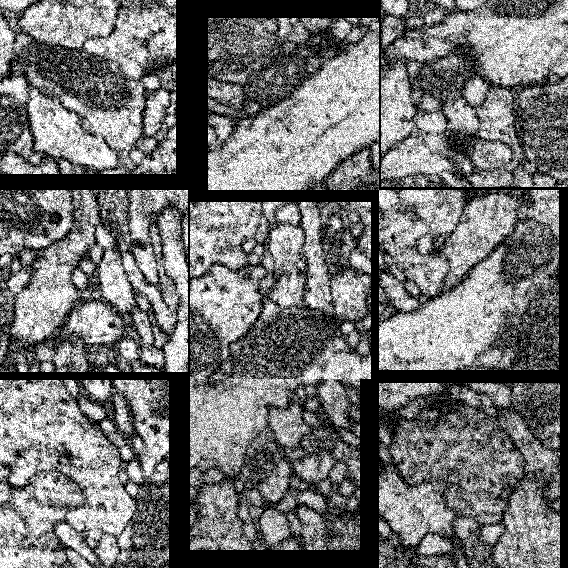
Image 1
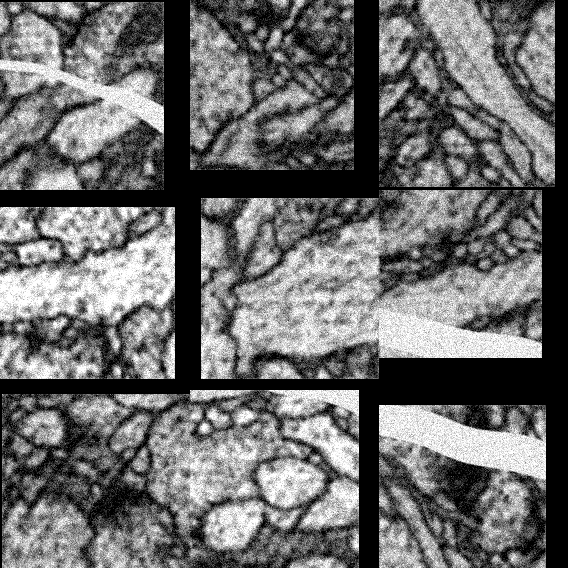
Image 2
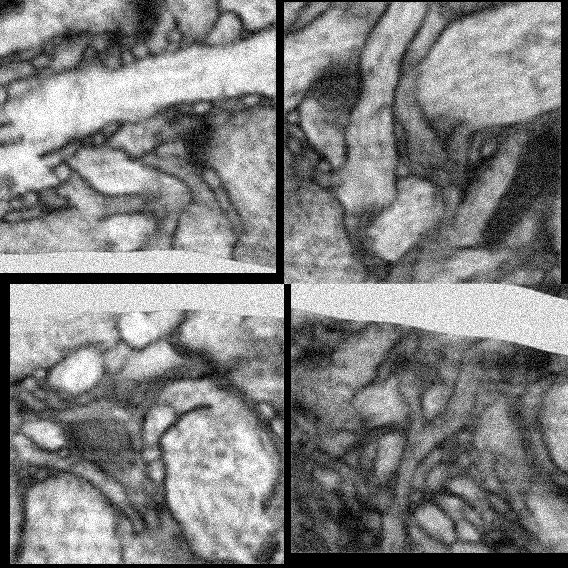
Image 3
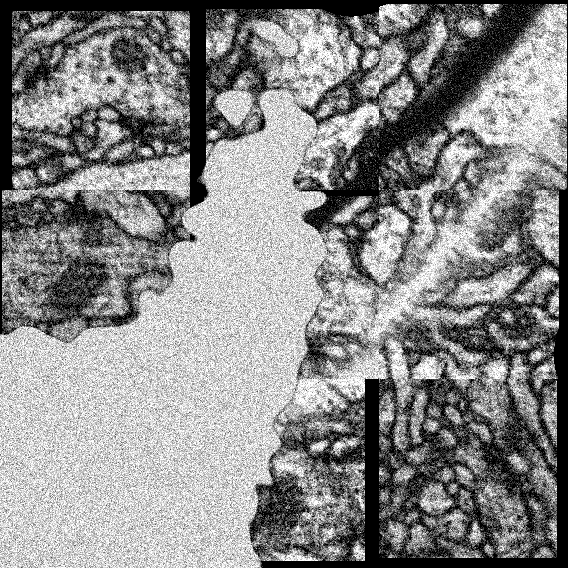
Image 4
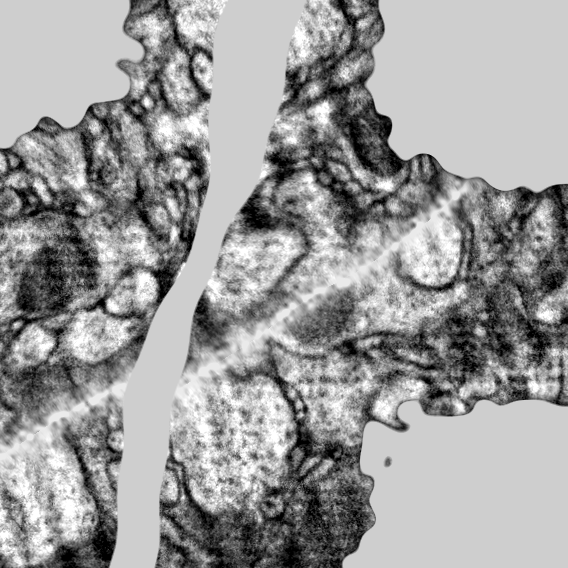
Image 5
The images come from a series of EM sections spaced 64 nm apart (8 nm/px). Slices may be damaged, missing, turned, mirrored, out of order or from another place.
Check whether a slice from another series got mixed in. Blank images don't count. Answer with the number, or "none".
1

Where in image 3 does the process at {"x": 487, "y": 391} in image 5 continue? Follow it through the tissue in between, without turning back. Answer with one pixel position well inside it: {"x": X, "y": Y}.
{"x": 433, "y": 402}

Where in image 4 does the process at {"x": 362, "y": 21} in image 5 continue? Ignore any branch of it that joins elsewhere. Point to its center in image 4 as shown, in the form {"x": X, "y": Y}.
{"x": 372, "y": 57}

